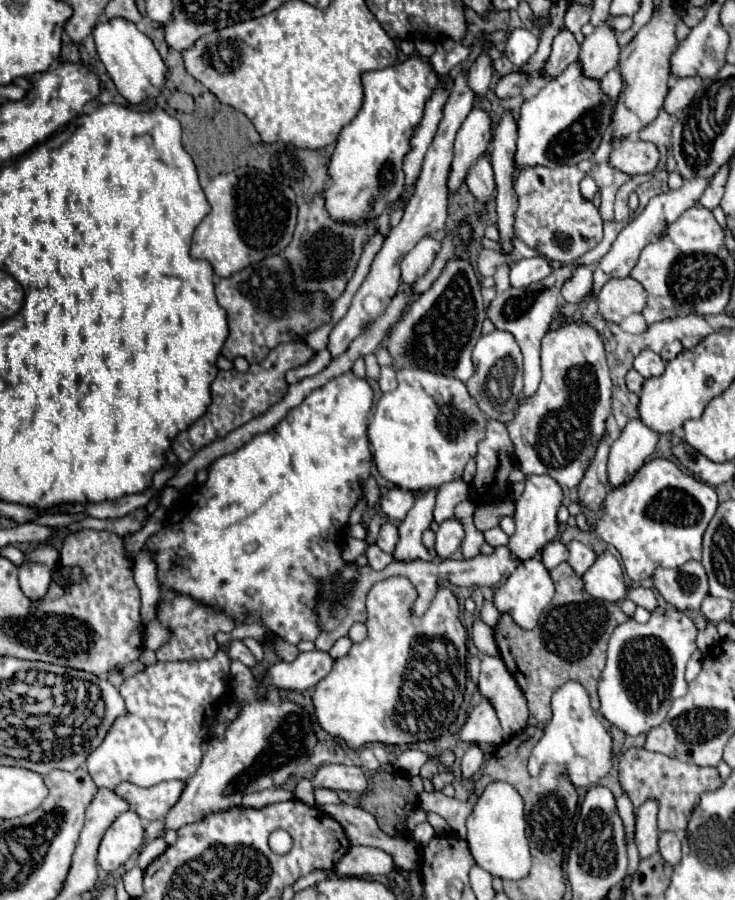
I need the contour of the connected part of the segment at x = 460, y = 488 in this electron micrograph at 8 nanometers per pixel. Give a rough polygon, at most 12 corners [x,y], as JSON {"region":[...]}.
{"region":[[463,480],[439,488],[435,506],[437,524],[455,516],[455,506],[467,498]]}

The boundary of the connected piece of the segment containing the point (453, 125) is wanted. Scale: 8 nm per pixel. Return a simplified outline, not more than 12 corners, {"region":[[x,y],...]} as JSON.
{"region":[[455,78],[415,194],[347,314],[331,330],[341,356],[395,296],[403,256],[445,228],[459,124],[475,104]]}

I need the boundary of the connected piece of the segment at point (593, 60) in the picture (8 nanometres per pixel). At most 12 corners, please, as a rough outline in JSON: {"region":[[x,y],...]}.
{"region":[[605,22],[589,34],[579,60],[601,80],[619,66],[617,32]]}

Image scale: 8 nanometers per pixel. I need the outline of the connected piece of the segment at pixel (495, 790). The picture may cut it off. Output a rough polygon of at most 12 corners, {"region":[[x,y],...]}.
{"region":[[485,788],[467,818],[469,850],[501,880],[531,870],[523,798]]}

